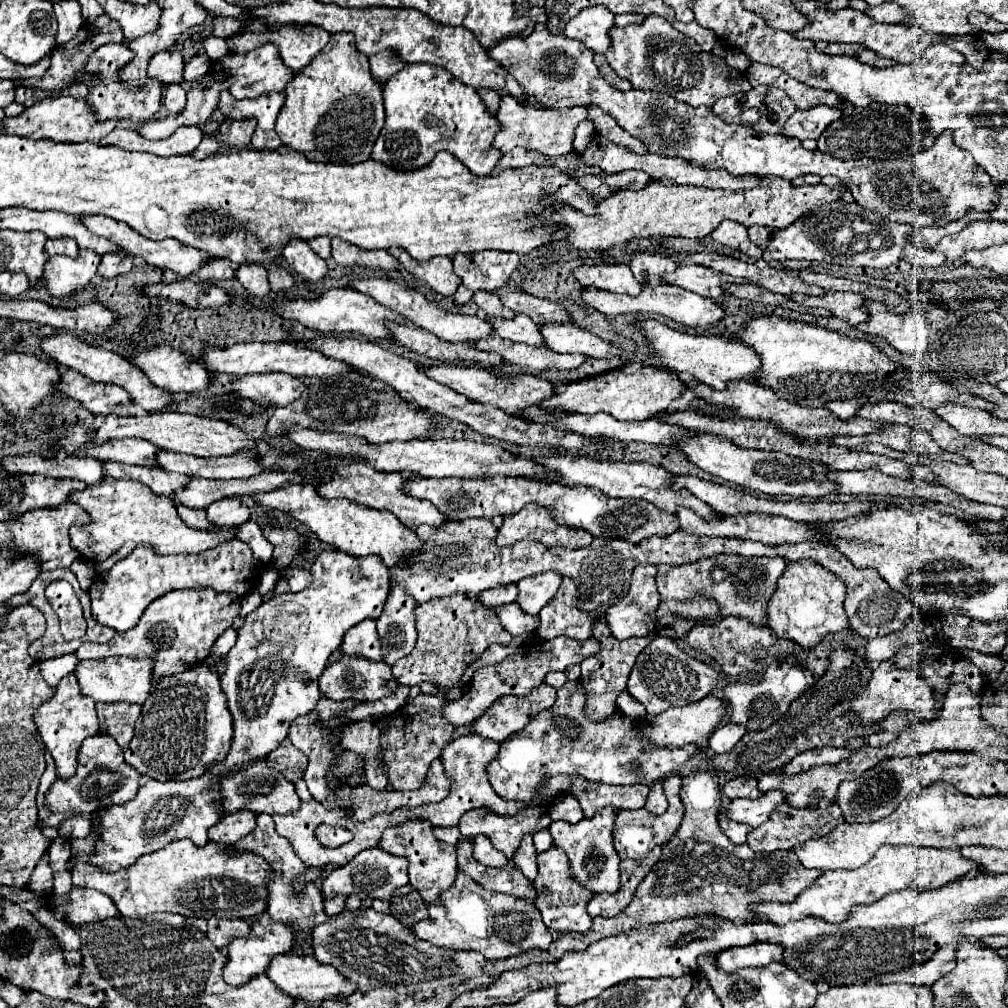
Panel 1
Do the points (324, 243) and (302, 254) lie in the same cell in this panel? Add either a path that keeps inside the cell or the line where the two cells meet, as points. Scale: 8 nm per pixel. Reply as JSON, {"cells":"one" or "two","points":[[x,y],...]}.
{"cells":"two","points":[[308,241],[308,243],[311,245],[311,248],[314,250],[314,253],[317,253],[318,257],[324,258],[326,261]]}

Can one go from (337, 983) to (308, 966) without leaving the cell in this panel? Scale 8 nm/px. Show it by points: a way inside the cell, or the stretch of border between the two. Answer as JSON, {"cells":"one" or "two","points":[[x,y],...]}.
{"cells":"one","points":[[322,978]]}

